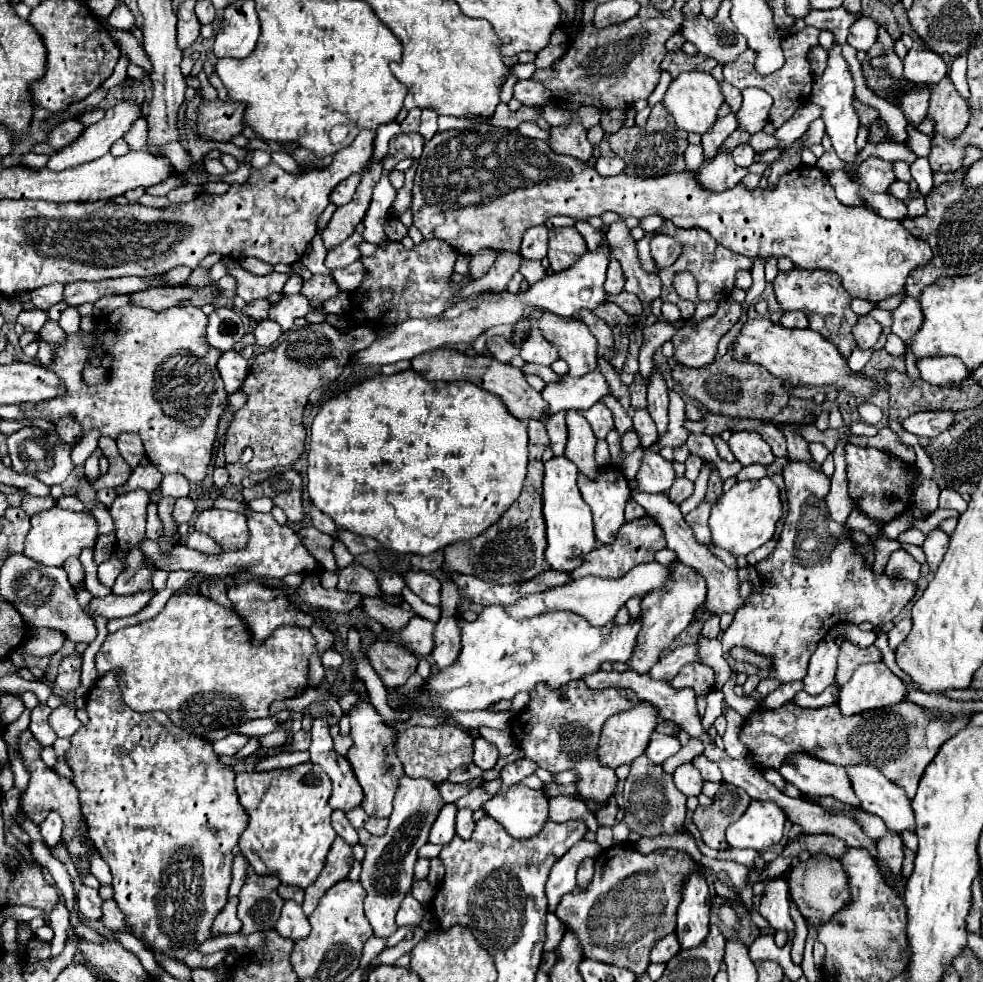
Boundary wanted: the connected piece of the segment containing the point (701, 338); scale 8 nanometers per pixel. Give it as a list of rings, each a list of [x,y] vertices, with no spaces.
[[[720,301],[720,307],[718,307],[718,313],[714,313],[712,317],[706,317],[702,319],[700,323],[684,323],[684,327],[680,327],[676,331],[676,335],[672,337],[672,343],[674,343],[674,359],[686,367],[704,367],[708,363],[714,361],[714,355],[716,355],[716,347],[718,347],[718,341],[720,337],[732,329],[732,325],[740,319],[742,315],[742,305],[736,303],[736,301]]]

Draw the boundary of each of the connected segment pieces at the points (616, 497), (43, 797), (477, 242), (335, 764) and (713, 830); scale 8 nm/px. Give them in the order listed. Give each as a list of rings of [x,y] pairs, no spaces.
[[[602,467],[600,475],[596,481],[590,481],[586,475],[578,475],[578,487],[580,493],[584,497],[584,501],[588,503],[588,507],[592,509],[594,515],[594,531],[596,531],[596,539],[600,543],[612,543],[616,539],[618,529],[626,523],[624,519],[624,507],[630,499],[630,487],[628,487],[628,479],[624,477],[624,473],[614,467]]]
[[[24,731],[24,733],[20,735],[18,743],[20,743],[20,751],[22,751],[24,765],[26,765],[26,769],[30,771],[30,785],[28,785],[28,791],[22,795],[20,807],[24,809],[26,817],[28,817],[32,823],[36,823],[36,825],[40,825],[40,823],[46,819],[46,815],[48,815],[50,811],[60,813],[60,817],[64,819],[64,829],[62,829],[64,847],[66,847],[66,851],[70,853],[70,859],[74,861],[74,865],[76,865],[76,869],[78,869],[78,875],[80,875],[80,877],[90,875],[90,849],[82,843],[82,839],[84,839],[84,841],[90,841],[90,839],[88,839],[88,833],[80,829],[82,823],[84,823],[84,815],[82,815],[82,811],[80,811],[80,801],[78,801],[78,789],[76,789],[76,785],[74,785],[70,779],[60,777],[56,771],[52,771],[50,767],[46,767],[46,763],[44,763],[42,757],[40,757],[42,745],[32,737],[30,731]]]
[[[476,123],[470,129],[436,133],[434,139],[424,145],[412,189],[414,225],[420,229],[424,239],[438,237],[464,255],[474,255],[480,249],[518,253],[524,231],[542,225],[548,217],[564,215],[574,221],[586,221],[588,217],[604,215],[606,211],[614,211],[620,217],[632,215],[636,219],[642,219],[646,215],[660,215],[662,219],[668,219],[682,229],[700,227],[724,247],[742,253],[752,261],[788,257],[800,269],[834,271],[842,277],[842,285],[850,293],[850,297],[860,297],[874,303],[904,291],[904,283],[910,271],[932,259],[928,243],[906,233],[900,221],[884,219],[868,207],[842,205],[832,193],[828,177],[822,175],[818,167],[806,165],[800,165],[782,175],[776,181],[774,189],[748,189],[746,185],[738,183],[728,191],[712,193],[696,181],[696,173],[692,171],[670,173],[668,177],[632,177],[626,173],[620,173],[616,177],[602,177],[600,173],[596,173],[596,167],[590,167],[574,157],[558,155],[544,141],[524,137],[516,129]]]
[[[316,719],[312,727],[312,745],[310,745],[310,759],[318,763],[332,779],[332,795],[330,807],[350,811],[360,805],[362,789],[352,773],[352,765],[348,759],[334,751],[334,743],[330,737],[330,725],[326,719]]]
[[[722,785],[722,787],[718,789],[716,797],[714,797],[714,803],[712,803],[710,807],[702,807],[702,805],[700,805],[700,807],[694,811],[694,815],[692,815],[694,825],[696,825],[698,831],[702,833],[702,841],[704,841],[708,847],[712,847],[712,849],[728,849],[728,843],[726,843],[726,837],[724,837],[726,827],[728,827],[730,823],[738,821],[738,819],[744,815],[744,811],[748,809],[750,801],[752,801],[752,797],[750,797],[744,789],[734,787],[734,785]]]

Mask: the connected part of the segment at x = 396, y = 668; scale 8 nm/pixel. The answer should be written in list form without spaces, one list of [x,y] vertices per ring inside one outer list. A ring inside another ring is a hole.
[[[390,641],[372,643],[368,649],[368,659],[388,689],[404,685],[418,667],[418,657],[414,653]]]

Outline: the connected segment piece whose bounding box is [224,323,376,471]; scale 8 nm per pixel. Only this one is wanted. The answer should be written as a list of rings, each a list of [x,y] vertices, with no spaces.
[[[328,323],[286,331],[272,349],[260,353],[250,365],[250,373],[242,387],[248,395],[246,405],[234,415],[226,433],[226,463],[238,463],[242,451],[252,447],[254,459],[248,463],[250,471],[292,465],[304,453],[306,431],[302,417],[308,405],[308,395],[340,377],[350,355],[366,349],[374,339],[376,333],[370,327],[354,327],[348,333],[342,333]]]

